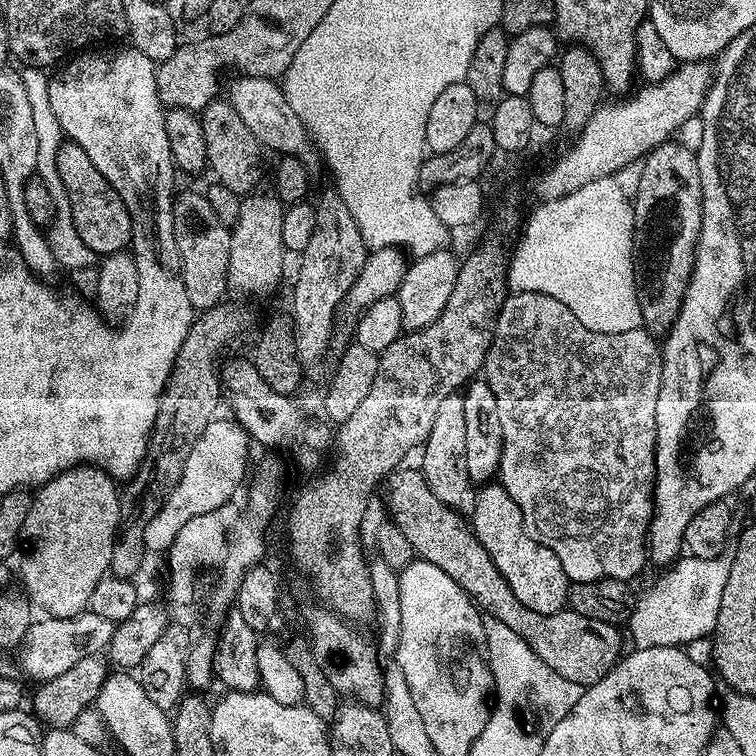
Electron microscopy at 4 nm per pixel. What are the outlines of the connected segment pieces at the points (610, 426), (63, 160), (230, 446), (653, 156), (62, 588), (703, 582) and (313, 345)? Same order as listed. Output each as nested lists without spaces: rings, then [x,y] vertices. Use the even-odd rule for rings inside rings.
[[[512,292],[496,315],[492,344],[484,359],[482,376],[487,380],[490,390],[494,390],[494,398],[498,398],[498,415],[502,422],[502,458],[498,482],[506,494],[518,502],[518,510],[522,510],[522,522],[530,538],[534,538],[534,542],[542,542],[542,546],[558,554],[562,570],[566,570],[572,584],[595,580],[632,582],[643,570],[644,560],[646,564],[649,559],[648,527],[652,521],[652,491],[656,485],[656,415],[663,361],[661,345],[651,331],[643,327],[622,330],[622,334],[586,330],[586,326],[582,326],[582,322],[578,322],[578,318],[574,318],[574,314],[570,314],[562,302],[558,302],[558,298],[550,298],[546,294]]]
[[[65,139],[63,143],[56,148],[56,176],[60,179],[59,187],[64,188],[68,195],[74,230],[78,230],[82,242],[86,242],[97,257],[125,251],[132,242],[132,223],[122,198],[118,198],[118,190],[114,190],[114,186],[110,186],[110,182],[98,174],[94,162],[90,162],[82,146],[70,139]]]
[[[220,419],[211,420],[206,426],[206,430],[202,430],[202,434],[198,434],[198,442],[194,442],[194,450],[190,450],[190,458],[186,458],[182,478],[178,478],[178,486],[174,486],[174,490],[168,495],[166,502],[158,510],[158,514],[154,514],[150,526],[146,526],[144,546],[149,553],[167,553],[168,548],[178,537],[179,530],[182,529],[182,526],[186,526],[186,522],[190,522],[190,518],[207,514],[210,510],[218,510],[223,504],[229,503],[233,499],[231,496],[235,494],[236,487],[243,480],[244,471],[248,468],[248,444],[250,445],[250,440],[247,435],[242,434],[242,429],[235,419]]]
[[[671,139],[660,144],[653,152],[644,157],[640,168],[640,181],[636,184],[636,200],[631,201],[632,213],[634,214],[634,267],[636,270],[636,293],[638,294],[638,306],[642,310],[644,324],[653,333],[664,334],[671,328],[674,321],[678,318],[678,310],[684,301],[684,295],[688,289],[688,279],[692,273],[692,263],[696,260],[696,239],[702,230],[702,178],[698,174],[698,162],[696,152],[691,148],[682,146],[675,139]]]
[[[80,464],[77,468],[71,468],[70,470],[66,470],[62,474],[58,474],[54,478],[50,478],[45,484],[39,485],[35,489],[33,498],[32,498],[32,505],[30,506],[30,514],[26,517],[26,526],[22,526],[22,555],[19,557],[20,560],[20,572],[18,568],[18,576],[21,576],[24,579],[24,588],[23,591],[26,593],[27,599],[31,601],[33,605],[38,609],[41,608],[41,613],[47,614],[49,617],[52,618],[74,618],[80,612],[85,611],[87,609],[88,603],[90,602],[90,594],[94,594],[94,586],[98,586],[98,582],[102,582],[102,578],[106,575],[109,575],[108,567],[110,566],[110,554],[114,554],[114,542],[116,541],[116,532],[120,529],[120,497],[122,495],[121,489],[118,487],[117,481],[112,479],[110,473],[104,471],[102,468],[97,468],[95,464]]]
[[[744,502],[733,503],[729,521],[729,533],[726,546],[716,558],[694,558],[687,554],[674,560],[654,586],[640,599],[635,601],[632,613],[626,622],[633,645],[640,649],[653,646],[679,647],[690,641],[711,637],[718,620],[722,592],[727,579],[730,578],[731,567],[734,566],[735,555],[738,554],[738,542],[748,525],[748,506]]]
[[[328,190],[320,196],[320,201],[315,201],[316,217],[314,218],[314,235],[310,237],[310,242],[304,252],[299,253],[300,269],[296,272],[296,285],[292,288],[292,312],[290,319],[292,329],[296,335],[296,355],[301,365],[312,364],[324,352],[324,347],[328,344],[328,339],[332,336],[332,327],[338,320],[338,309],[343,305],[346,294],[350,286],[358,278],[358,274],[364,265],[364,259],[369,254],[369,248],[362,242],[362,233],[358,230],[358,222],[354,222],[354,217],[350,210],[346,210],[346,202],[335,190]]]

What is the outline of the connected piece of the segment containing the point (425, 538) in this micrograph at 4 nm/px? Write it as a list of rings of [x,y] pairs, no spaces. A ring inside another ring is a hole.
[[[401,467],[387,477],[386,512],[391,523],[406,534],[406,542],[410,542],[413,553],[419,559],[434,562],[438,570],[446,570],[481,613],[498,618],[498,622],[514,630],[514,634],[522,638],[546,666],[566,681],[578,682],[584,687],[600,681],[621,655],[622,642],[617,625],[598,622],[598,618],[586,618],[586,614],[571,610],[538,614],[538,610],[522,606],[522,602],[514,598],[510,586],[506,586],[502,574],[498,574],[498,568],[490,562],[490,556],[472,532],[471,523],[465,517],[463,520],[453,505],[438,502],[430,486],[426,486],[426,478],[419,467],[408,467]]]

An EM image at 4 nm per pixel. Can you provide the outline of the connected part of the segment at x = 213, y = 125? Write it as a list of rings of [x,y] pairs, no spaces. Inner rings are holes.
[[[217,98],[199,113],[202,138],[206,138],[206,158],[215,179],[237,194],[248,194],[260,180],[260,152],[262,145],[250,134],[246,122],[227,99]]]

